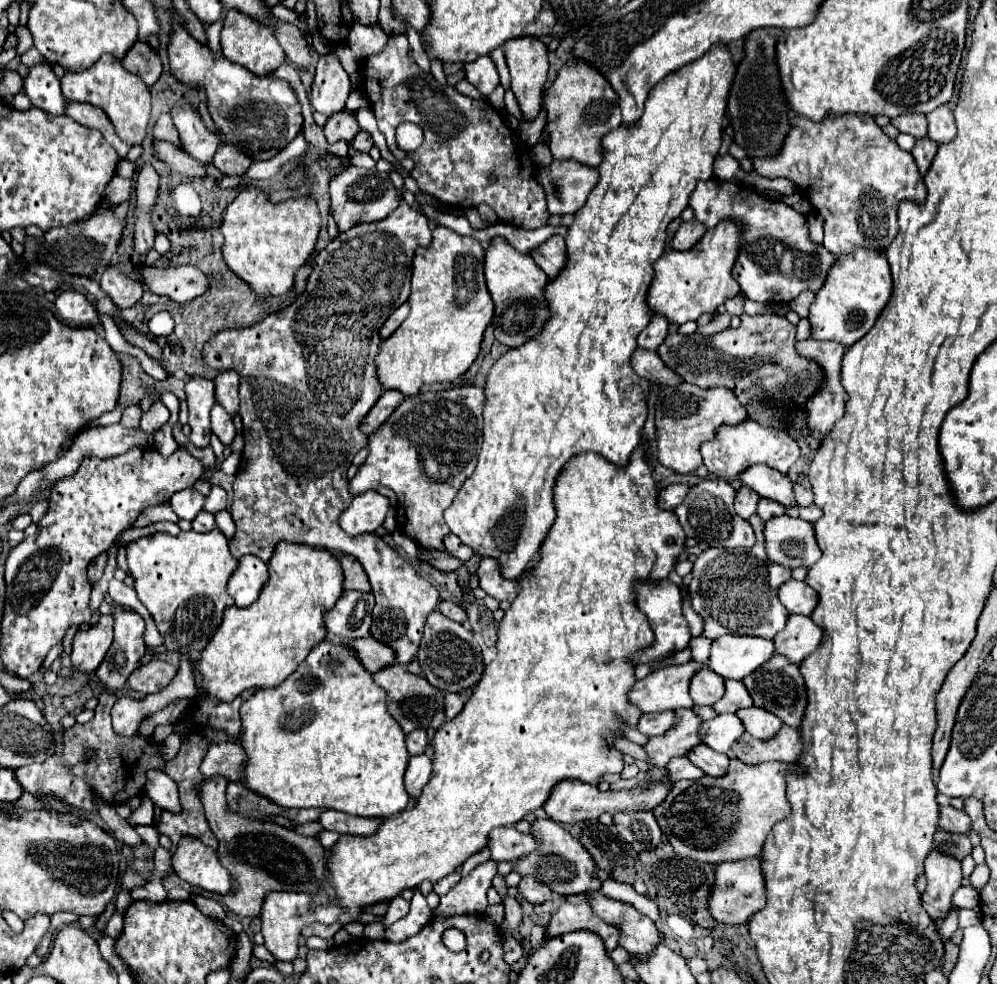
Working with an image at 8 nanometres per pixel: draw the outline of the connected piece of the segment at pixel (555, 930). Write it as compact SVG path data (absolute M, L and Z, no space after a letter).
M584 897L580 903L562 903L560 909L552 915L552 921L548 923L546 935L556 937L562 933L570 933L576 929L590 929L594 933L600 933L600 937L606 943L606 951L614 951L618 947L620 929L614 925L608 925L600 917L594 915L590 909L590 899Z

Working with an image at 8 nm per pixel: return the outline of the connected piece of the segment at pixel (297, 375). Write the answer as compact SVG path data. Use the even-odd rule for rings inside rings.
M402 201L400 207L396 209L396 213L390 213L384 221L360 223L360 225L352 227L350 231L340 233L336 239L332 239L328 243L328 247L316 255L314 269L312 269L312 273L308 277L308 283L306 283L306 291L292 305L288 305L286 309L282 309L282 311L278 311L274 315L268 315L266 319L262 319L260 323L256 323L252 327L220 331L204 347L204 359L206 359L208 367L214 367L214 369L234 369L242 377L242 383L240 383L240 415L242 415L242 423L244 423L244 429L242 429L244 451L242 451L240 469L238 469L236 479L234 479L234 501L230 505L230 515L234 515L234 523L236 523L236 533L230 539L230 553L236 559L244 557L244 555L256 555L258 559L268 563L270 557L272 557L274 547L278 545L278 541L290 541L290 543L306 543L306 545L326 547L326 549L332 549L332 551L342 551L342 553L354 555L362 563L364 571L368 573L368 579L370 579L370 585L372 585L372 593L376 597L376 607L372 611L372 629L370 631L372 631L372 635L378 641L390 645L396 651L396 663L400 663L400 665L408 665L416 657L426 617L428 617L428 613L432 609L436 609L436 605L440 601L440 593L438 593L438 589L430 581L426 581L422 575L418 575L416 569L398 551L394 551L388 543L384 543L376 533L364 533L360 537L352 537L352 535L348 535L348 533L344 533L340 529L338 519L340 519L340 513L344 511L342 505L350 505L352 499L354 499L354 495L348 491L348 483L350 481L346 477L346 465L350 465L352 457L362 447L366 447L366 443L368 443L368 435L364 435L360 431L360 423L364 421L368 411L374 407L374 403L380 399L380 395L384 393L384 387L380 385L380 381L376 377L376 355L378 355L380 343L382 343L380 327L392 315L392 307L398 309L408 299L414 251L416 251L418 245L428 245L430 241L432 241L432 229L430 229L428 219L422 213L418 213L416 209L412 209L408 203ZM364 297L372 297L372 309L362 309L364 307Z

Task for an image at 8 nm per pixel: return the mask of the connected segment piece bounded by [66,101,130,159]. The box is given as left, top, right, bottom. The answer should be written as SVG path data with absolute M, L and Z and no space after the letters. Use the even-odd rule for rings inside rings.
M70 101L66 113L68 113L68 117L72 117L74 121L78 121L80 125L98 129L98 131L104 135L104 139L116 149L116 153L118 153L122 159L126 157L130 145L126 145L124 141L120 141L120 137L118 137L116 131L114 131L114 125L110 123L110 119L106 117L106 113L104 113L100 107L94 107L94 105L90 105L90 103Z

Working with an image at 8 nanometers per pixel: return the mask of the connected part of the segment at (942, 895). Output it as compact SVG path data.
M938 849L930 851L926 861L926 879L928 887L922 895L924 909L938 921L946 917L952 909L952 895L962 885L962 863L946 853L938 853Z

